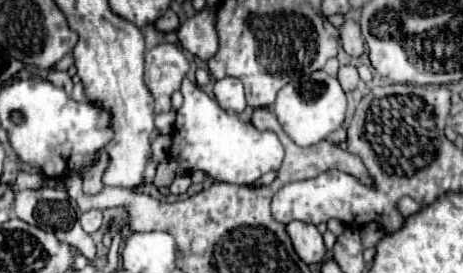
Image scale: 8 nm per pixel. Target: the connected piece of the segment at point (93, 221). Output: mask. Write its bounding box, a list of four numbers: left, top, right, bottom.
[81,210,103,234]

